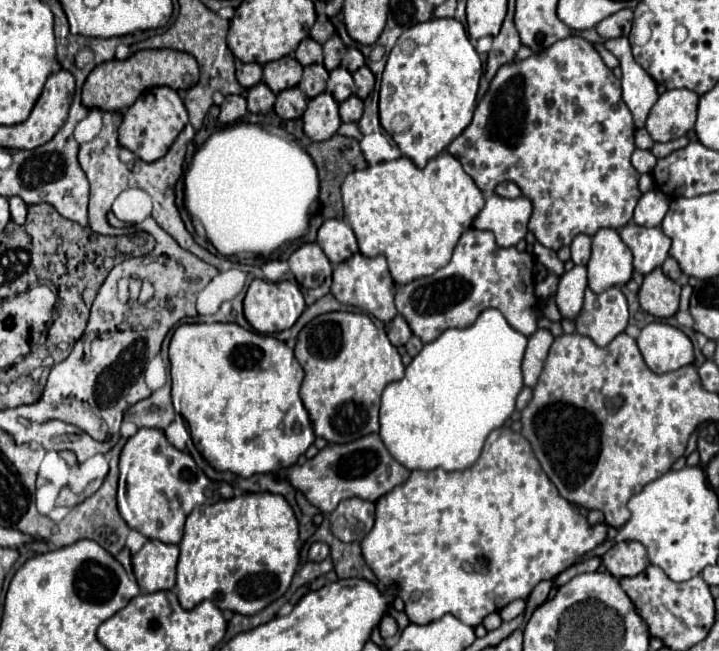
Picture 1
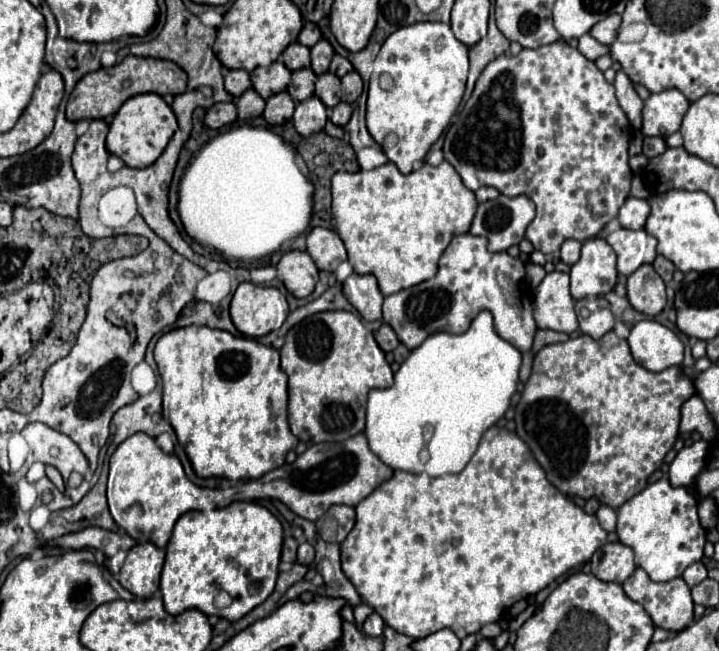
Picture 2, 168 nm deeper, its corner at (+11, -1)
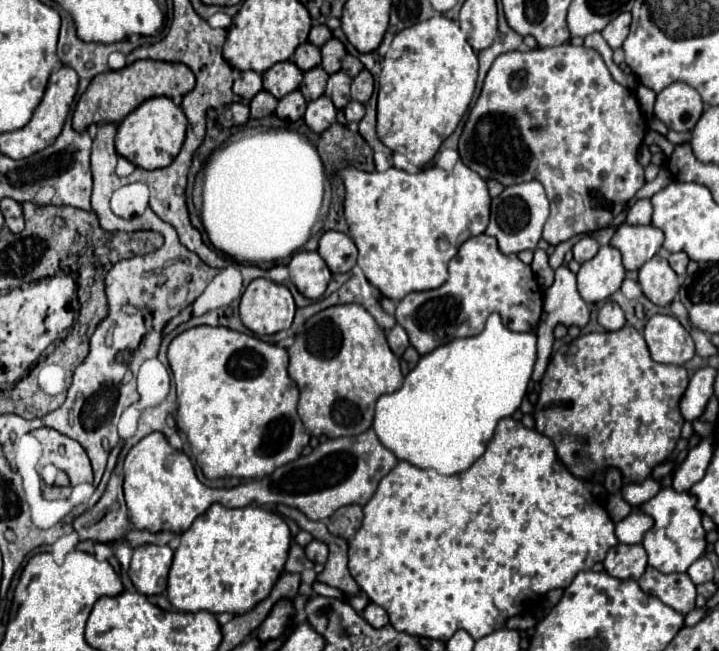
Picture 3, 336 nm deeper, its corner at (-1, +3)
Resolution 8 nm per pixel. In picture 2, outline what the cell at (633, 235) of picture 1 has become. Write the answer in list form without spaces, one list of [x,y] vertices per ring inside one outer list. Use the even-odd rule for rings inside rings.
[[[618,228],[610,232],[606,242],[614,248],[618,256],[618,272],[630,276],[642,264],[652,264],[656,258],[656,238],[646,230],[626,230]]]

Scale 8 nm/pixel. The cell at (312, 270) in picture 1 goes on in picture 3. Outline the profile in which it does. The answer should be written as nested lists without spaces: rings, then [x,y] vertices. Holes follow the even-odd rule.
[[[296,252],[288,264],[290,280],[306,298],[320,298],[326,292],[330,270],[318,252]]]

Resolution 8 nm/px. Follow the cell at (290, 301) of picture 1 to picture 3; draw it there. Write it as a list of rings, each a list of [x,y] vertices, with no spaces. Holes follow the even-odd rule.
[[[266,278],[248,284],[240,300],[240,318],[254,334],[276,334],[290,328],[296,304],[290,290]]]

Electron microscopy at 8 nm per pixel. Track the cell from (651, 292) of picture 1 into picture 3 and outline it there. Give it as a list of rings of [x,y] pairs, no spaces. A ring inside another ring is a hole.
[[[656,254],[656,258],[648,260],[638,270],[638,282],[642,286],[642,294],[656,306],[668,306],[680,288],[676,272],[670,268],[664,254]]]

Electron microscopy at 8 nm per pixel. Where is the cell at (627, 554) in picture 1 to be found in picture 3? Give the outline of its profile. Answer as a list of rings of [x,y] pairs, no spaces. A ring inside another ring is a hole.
[[[618,544],[608,550],[604,568],[614,578],[638,580],[646,570],[646,550],[642,544]]]

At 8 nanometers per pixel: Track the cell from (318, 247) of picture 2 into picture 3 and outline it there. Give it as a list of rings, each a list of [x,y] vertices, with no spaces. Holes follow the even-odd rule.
[[[328,230],[320,236],[318,254],[328,264],[330,272],[350,272],[356,264],[358,248],[354,240],[338,230]]]

